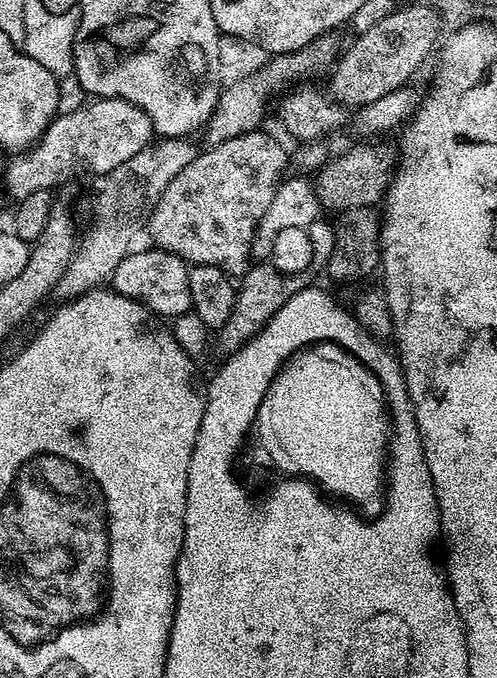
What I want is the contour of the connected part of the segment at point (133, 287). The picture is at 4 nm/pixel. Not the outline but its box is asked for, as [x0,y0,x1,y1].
[110,246,192,318]

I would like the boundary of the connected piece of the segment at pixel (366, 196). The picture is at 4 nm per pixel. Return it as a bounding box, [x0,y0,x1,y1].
[314,142,398,214]

